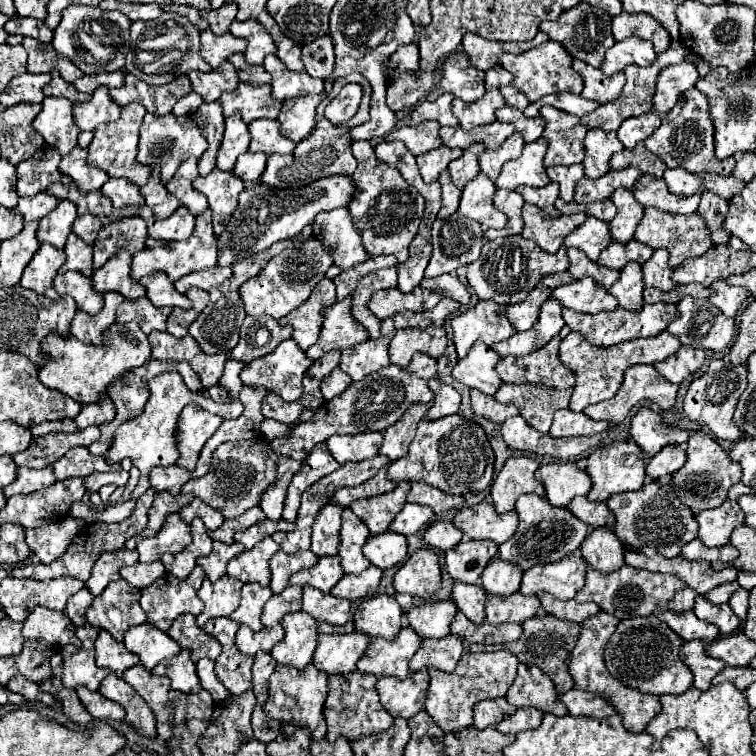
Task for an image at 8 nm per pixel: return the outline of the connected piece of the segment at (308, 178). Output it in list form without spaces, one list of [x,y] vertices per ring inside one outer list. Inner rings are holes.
[[[348,74],[344,78],[338,78],[334,82],[334,88],[332,92],[320,102],[320,106],[316,108],[316,124],[314,124],[314,132],[296,144],[294,152],[288,154],[288,156],[280,156],[280,154],[274,154],[274,156],[268,156],[268,164],[266,164],[266,170],[262,172],[260,176],[260,182],[270,186],[270,188],[278,188],[278,186],[294,186],[294,188],[302,188],[302,184],[310,184],[314,180],[320,180],[320,178],[326,178],[326,176],[332,176],[332,174],[354,174],[356,170],[356,160],[352,156],[352,150],[350,150],[350,132],[354,126],[360,126],[364,122],[370,120],[370,114],[368,114],[368,108],[370,108],[370,98],[372,98],[372,88],[370,84],[360,76],[360,74]],[[348,82],[358,82],[362,88],[364,88],[364,98],[362,98],[362,104],[360,104],[360,110],[358,114],[354,116],[354,120],[348,124],[348,126],[332,126],[326,118],[324,118],[324,108],[330,104],[330,100],[348,84]]]

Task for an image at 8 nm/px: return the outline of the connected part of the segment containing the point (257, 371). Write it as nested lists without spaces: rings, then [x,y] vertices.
[[[288,338],[274,352],[252,360],[240,372],[240,378],[246,386],[262,386],[268,392],[274,390],[292,402],[302,396],[302,376],[310,366],[312,360],[294,344],[294,338]]]

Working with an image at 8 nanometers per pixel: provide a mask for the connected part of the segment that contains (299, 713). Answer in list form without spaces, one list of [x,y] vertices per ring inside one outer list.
[[[308,664],[306,668],[294,668],[294,666],[276,666],[274,676],[270,678],[270,696],[266,702],[266,712],[280,720],[280,722],[294,722],[300,726],[306,726],[312,732],[312,740],[322,740],[326,736],[326,720],[322,714],[328,684],[326,684],[326,672],[314,668],[314,664]]]

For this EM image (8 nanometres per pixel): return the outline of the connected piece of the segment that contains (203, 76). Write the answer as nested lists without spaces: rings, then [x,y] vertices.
[[[230,64],[230,70],[212,70],[212,72],[190,72],[188,74],[194,92],[198,92],[204,102],[214,102],[222,92],[230,92],[238,86],[238,74]]]

